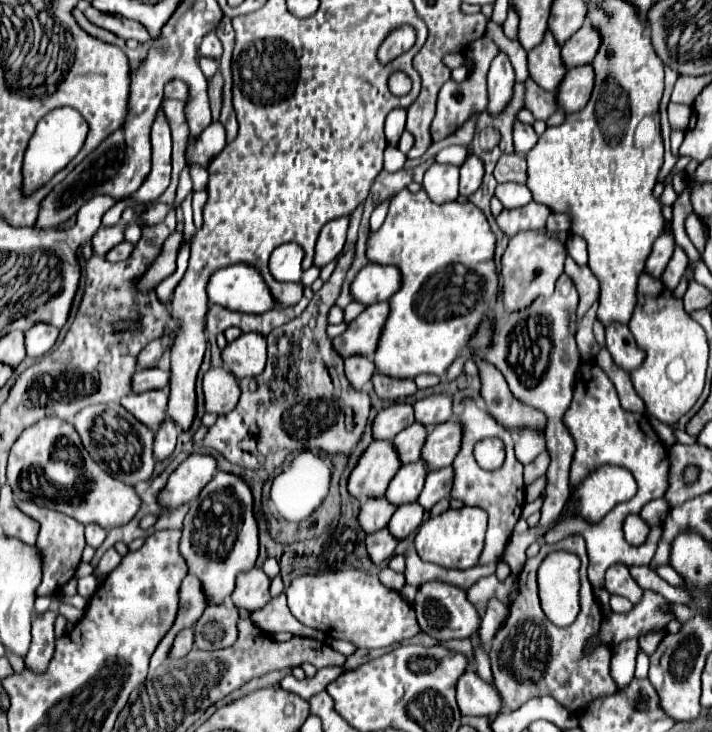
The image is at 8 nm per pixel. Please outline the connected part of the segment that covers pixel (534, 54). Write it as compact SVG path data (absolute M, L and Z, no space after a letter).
M550 31L538 47L528 51L528 73L542 89L550 93L556 93L560 79L564 79L564 75L568 73L560 59L560 47Z

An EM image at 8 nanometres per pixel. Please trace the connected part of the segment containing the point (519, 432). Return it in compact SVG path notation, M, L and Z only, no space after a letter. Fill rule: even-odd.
M530 427L516 429L514 453L522 465L532 463L532 459L536 459L536 455L540 455L544 449L546 449L546 439L540 429L530 429Z

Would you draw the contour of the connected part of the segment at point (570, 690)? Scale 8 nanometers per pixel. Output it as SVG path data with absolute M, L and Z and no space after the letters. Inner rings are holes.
M566 537L556 545L542 543L542 549L534 559L528 559L518 575L518 595L510 603L510 615L504 625L496 631L490 649L494 685L504 699L504 707L514 701L528 701L532 697L550 695L568 711L582 711L592 699L616 693L616 683L610 675L612 651L606 643L598 643L586 649L590 639L600 633L604 621L602 609L594 599L592 585L586 577L588 555L582 537ZM553 551L571 551L582 559L582 601L580 613L570 627L556 627L540 609L537 569L543 559Z

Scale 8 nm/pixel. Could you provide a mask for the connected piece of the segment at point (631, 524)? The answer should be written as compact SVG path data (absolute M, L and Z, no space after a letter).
M640 515L626 517L626 521L624 521L624 535L626 535L626 541L630 545L636 545L636 547L644 545L648 533L650 533L650 527L640 519Z

